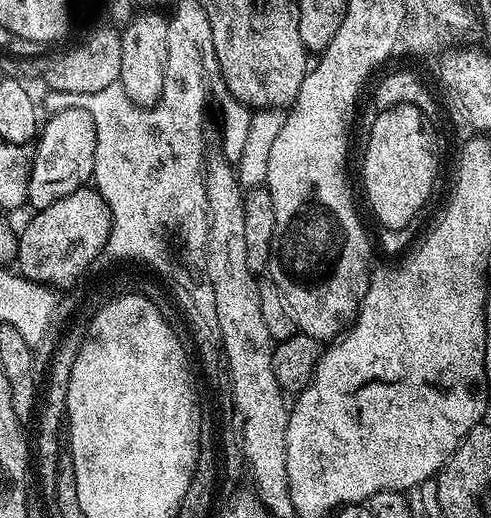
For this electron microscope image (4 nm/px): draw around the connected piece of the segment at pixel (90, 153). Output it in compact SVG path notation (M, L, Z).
M65 108L54 112L51 120L42 124L34 144L35 159L29 177L30 206L38 209L61 201L69 193L88 186L94 173L94 153L97 150L97 129L93 117L84 108Z

